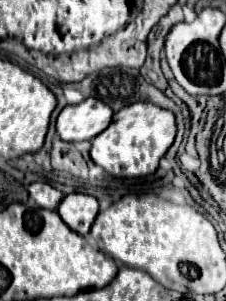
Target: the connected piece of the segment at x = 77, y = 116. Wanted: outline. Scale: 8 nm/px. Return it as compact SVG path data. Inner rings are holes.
M89 97L79 105L67 105L57 117L57 135L61 141L77 143L97 137L111 123L113 111L103 101Z

